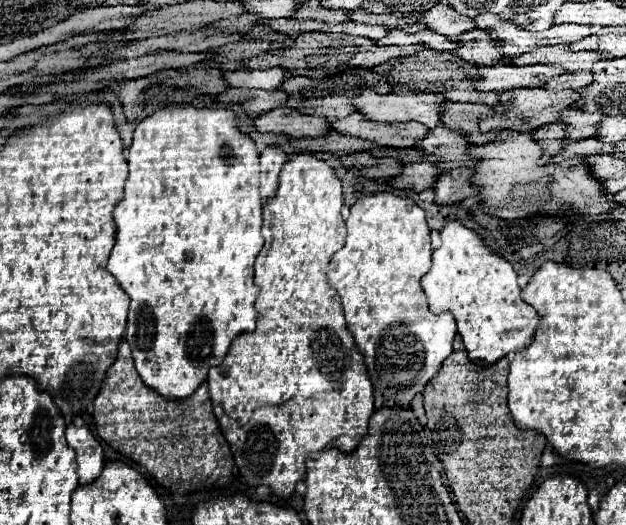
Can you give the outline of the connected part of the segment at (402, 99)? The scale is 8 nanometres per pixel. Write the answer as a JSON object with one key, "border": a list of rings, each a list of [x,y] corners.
{"border":[[[363,90],[351,100],[355,112],[373,122],[421,122],[427,128],[435,128],[439,122],[437,108],[443,104],[441,94],[375,94]]]}

